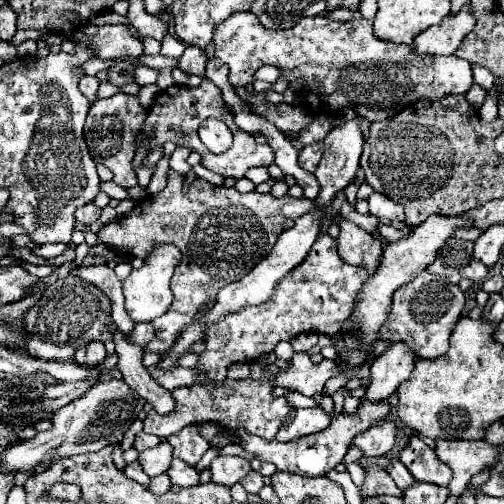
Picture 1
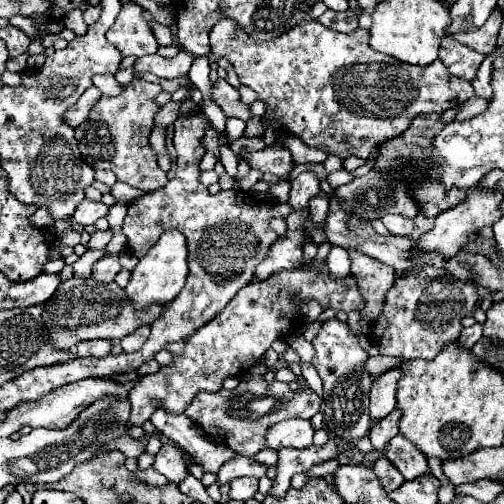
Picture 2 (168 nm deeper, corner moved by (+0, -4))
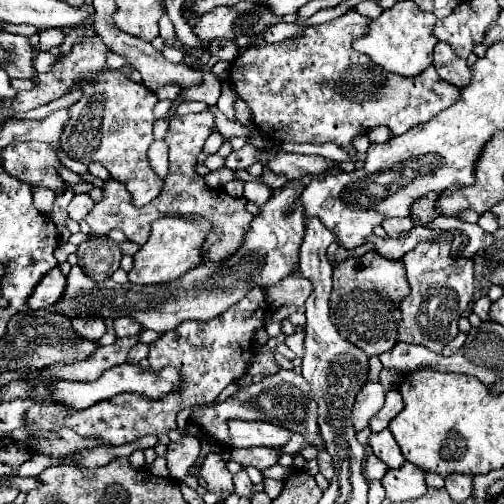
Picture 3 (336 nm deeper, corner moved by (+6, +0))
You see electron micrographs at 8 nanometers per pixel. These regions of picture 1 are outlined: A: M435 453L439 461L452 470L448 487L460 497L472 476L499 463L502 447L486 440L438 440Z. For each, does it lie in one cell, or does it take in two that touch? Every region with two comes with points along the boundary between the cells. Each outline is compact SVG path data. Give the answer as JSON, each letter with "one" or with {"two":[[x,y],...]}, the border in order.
{"A":"one"}

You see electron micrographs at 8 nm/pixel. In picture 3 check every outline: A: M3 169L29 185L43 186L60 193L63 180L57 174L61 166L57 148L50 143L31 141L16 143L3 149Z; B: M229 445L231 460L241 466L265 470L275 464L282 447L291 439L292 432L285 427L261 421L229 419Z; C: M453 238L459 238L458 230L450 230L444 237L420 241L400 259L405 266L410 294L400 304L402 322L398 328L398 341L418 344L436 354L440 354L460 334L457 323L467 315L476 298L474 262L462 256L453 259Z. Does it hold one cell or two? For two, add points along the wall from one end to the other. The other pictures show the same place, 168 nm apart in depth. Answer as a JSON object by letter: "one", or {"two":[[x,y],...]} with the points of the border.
{"A":"one","B":{"two":[[281,447],[254,445],[230,449]]},"C":"one"}

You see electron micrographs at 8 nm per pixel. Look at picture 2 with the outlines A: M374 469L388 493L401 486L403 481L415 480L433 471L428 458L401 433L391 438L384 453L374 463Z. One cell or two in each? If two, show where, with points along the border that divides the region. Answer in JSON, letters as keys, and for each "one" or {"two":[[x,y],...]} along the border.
{"A":{"two":[[382,454],[394,465],[405,480]]}}

